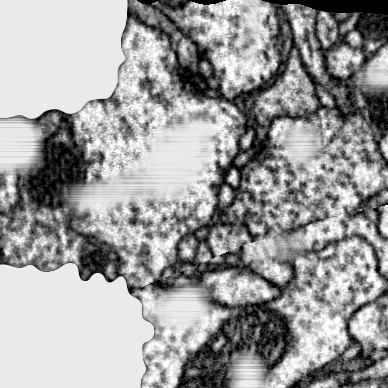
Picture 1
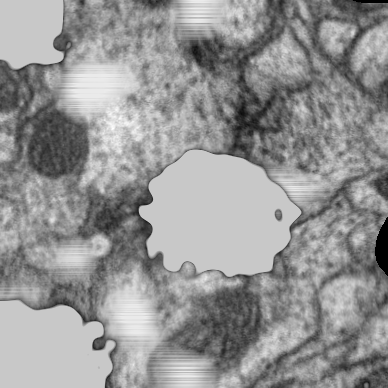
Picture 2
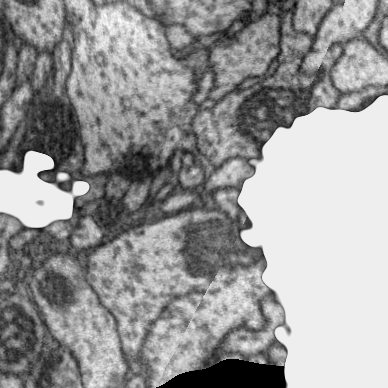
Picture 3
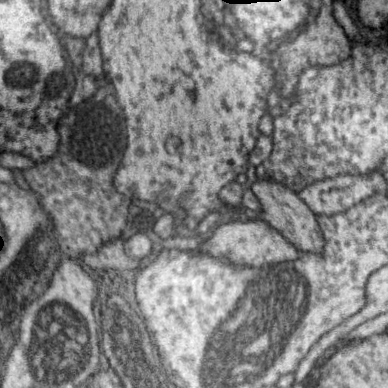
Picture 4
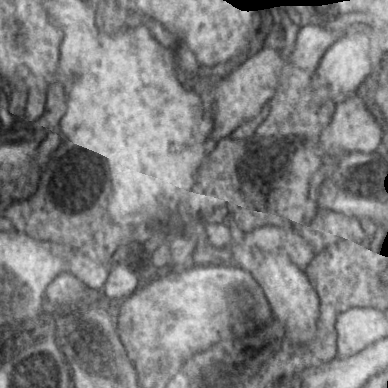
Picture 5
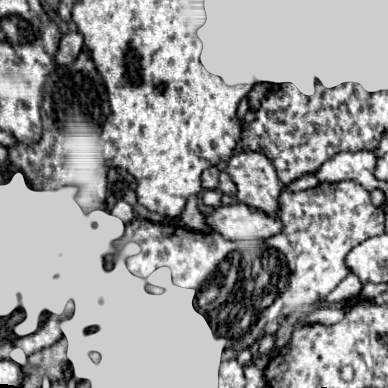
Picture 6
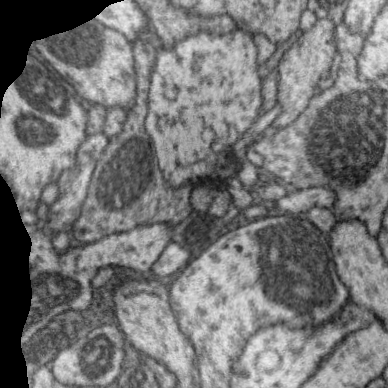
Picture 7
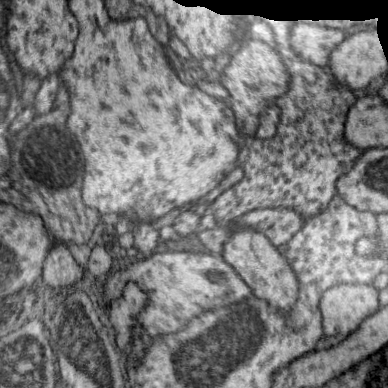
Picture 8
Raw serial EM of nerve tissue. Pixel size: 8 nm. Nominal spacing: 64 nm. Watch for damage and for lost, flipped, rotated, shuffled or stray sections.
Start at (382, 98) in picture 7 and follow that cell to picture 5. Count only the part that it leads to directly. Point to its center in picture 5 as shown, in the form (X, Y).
(273, 175)

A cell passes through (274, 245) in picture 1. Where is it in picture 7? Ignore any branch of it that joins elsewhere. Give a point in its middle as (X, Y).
(359, 262)

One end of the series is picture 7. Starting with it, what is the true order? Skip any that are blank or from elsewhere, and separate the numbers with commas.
7, 3, 5, 8, 2, 4, 1, 6

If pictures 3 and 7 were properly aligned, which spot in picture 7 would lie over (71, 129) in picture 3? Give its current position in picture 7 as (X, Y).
(149, 157)

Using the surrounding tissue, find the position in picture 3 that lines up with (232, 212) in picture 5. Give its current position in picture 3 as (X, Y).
(203, 150)

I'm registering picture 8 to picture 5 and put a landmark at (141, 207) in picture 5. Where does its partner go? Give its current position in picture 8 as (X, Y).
(116, 193)

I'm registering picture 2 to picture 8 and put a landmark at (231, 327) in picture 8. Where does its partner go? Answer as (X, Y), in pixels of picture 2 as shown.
(220, 320)

